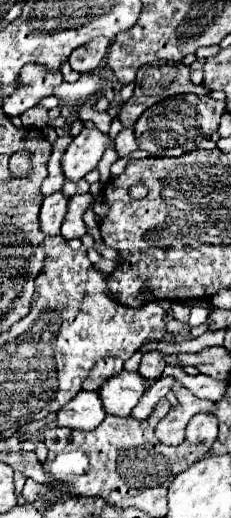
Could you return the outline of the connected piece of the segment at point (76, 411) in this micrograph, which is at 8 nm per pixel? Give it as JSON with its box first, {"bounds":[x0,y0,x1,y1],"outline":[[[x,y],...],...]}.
{"bounds":[56,392,106,430],"outline":[[[78,392],[64,408],[60,408],[56,420],[58,426],[76,428],[76,430],[92,430],[96,428],[106,416],[98,392]]]}

